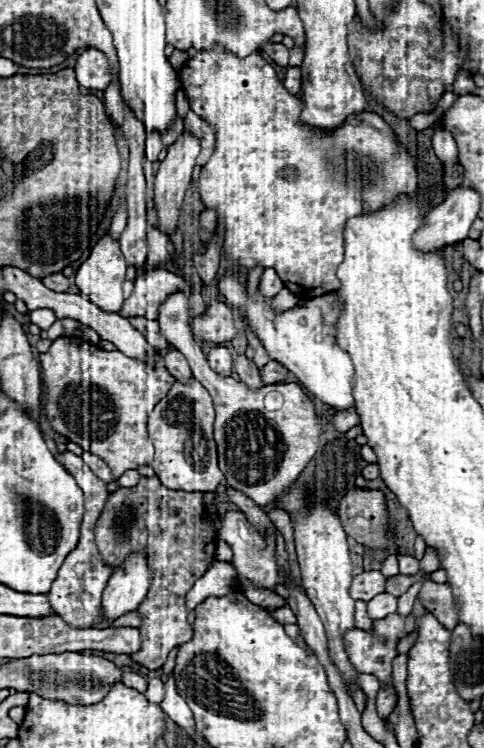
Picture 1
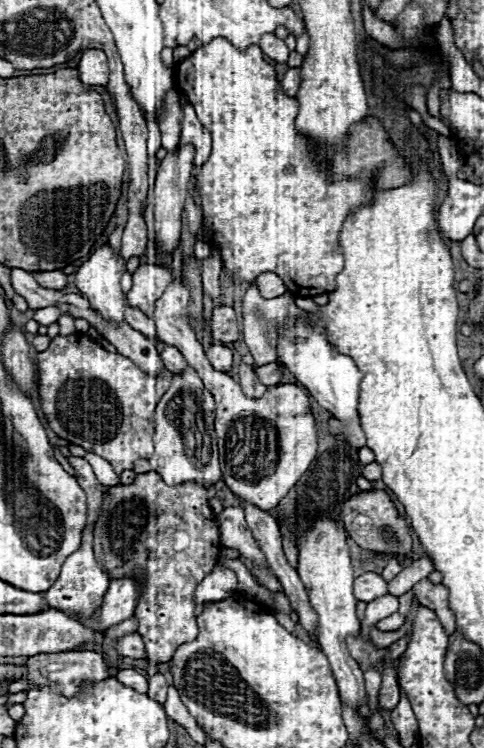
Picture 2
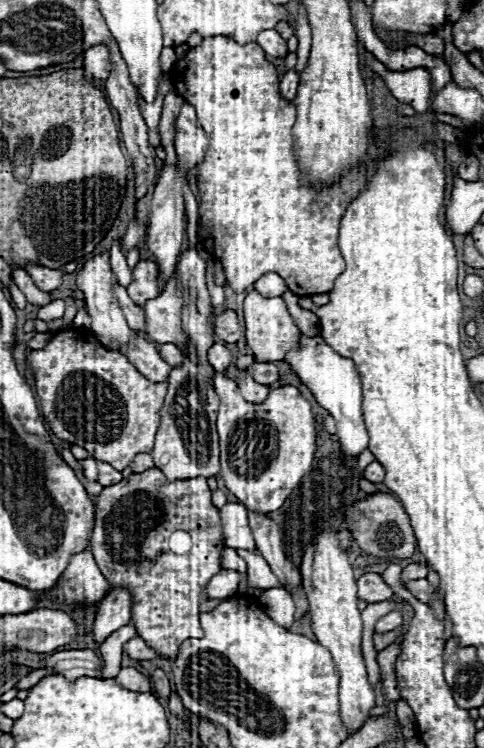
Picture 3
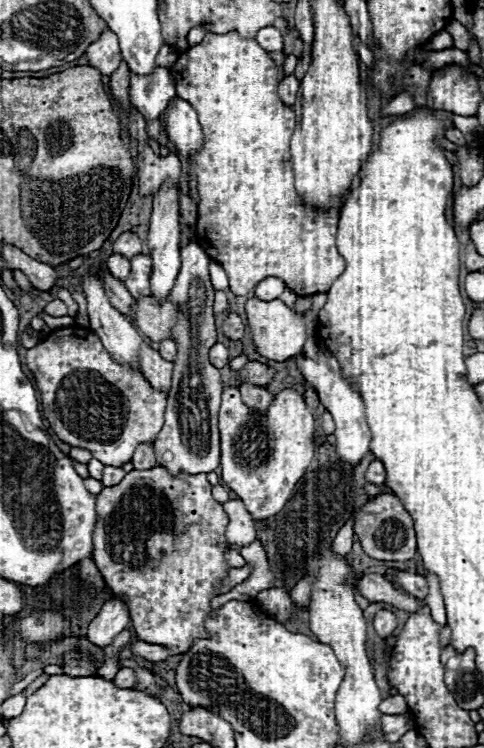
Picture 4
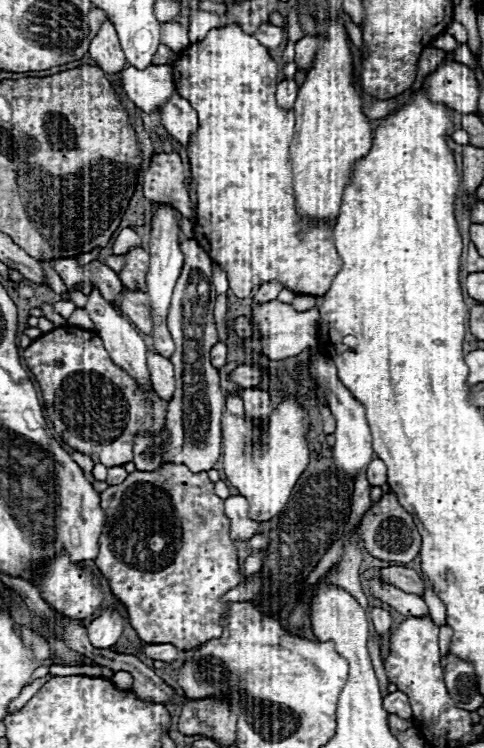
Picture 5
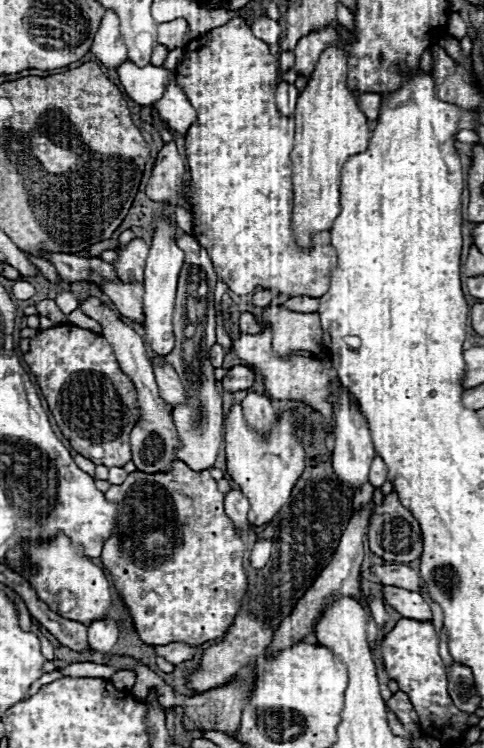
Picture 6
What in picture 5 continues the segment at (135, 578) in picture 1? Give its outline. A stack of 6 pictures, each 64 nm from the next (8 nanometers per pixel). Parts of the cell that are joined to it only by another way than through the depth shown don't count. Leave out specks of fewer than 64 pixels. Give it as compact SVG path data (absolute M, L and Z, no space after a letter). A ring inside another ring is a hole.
M104 610L96 620L88 626L88 636L94 648L110 648L118 642L124 628L124 618L118 614L118 610Z

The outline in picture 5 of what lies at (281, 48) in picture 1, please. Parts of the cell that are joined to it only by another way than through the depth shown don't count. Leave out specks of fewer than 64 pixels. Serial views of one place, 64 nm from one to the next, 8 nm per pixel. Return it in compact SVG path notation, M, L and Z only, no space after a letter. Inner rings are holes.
M266 22L266 24L260 24L258 26L258 30L254 32L254 36L266 46L266 48L278 48L280 46L280 42L282 42L282 38L284 38L284 30L282 28L278 28L278 26L274 26L274 24L270 24L270 22Z

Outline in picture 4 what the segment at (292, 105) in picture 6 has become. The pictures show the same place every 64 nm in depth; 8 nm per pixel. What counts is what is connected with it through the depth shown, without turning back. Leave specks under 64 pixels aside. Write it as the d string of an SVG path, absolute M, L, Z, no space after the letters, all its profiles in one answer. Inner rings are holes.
M286 76L278 86L278 96L284 106L292 106L298 92L298 80L294 76Z

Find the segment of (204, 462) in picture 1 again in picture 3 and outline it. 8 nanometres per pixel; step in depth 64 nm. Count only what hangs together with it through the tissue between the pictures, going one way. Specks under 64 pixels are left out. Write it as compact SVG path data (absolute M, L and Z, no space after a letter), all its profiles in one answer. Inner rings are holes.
M188 354L182 356L182 364L170 372L168 394L160 410L162 422L156 434L156 444L152 450L154 466L160 468L168 480L196 478L196 476L218 476L218 432L216 432L216 412L218 412L218 394L214 390L214 368L202 356L200 364L192 362Z

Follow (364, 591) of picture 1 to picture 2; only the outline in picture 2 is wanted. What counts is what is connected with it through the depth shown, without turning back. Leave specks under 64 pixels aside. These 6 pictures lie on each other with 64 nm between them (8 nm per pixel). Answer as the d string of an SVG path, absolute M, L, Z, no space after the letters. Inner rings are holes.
M366 572L354 580L354 596L362 602L372 602L388 594L388 584L376 572Z

